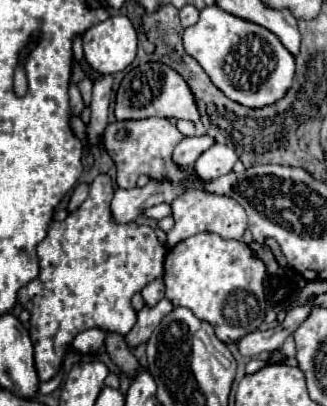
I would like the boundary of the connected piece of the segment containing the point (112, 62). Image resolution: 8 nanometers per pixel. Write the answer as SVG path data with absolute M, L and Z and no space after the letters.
M111 16L85 32L83 50L99 74L115 74L135 60L137 32L127 16Z

